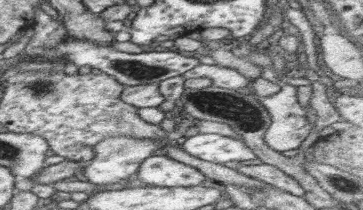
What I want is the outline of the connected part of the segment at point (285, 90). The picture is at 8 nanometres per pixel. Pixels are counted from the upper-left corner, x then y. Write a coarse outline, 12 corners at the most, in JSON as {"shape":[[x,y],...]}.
{"shape":[[296,86],[254,94],[272,120],[272,152],[298,149],[312,130]]}

